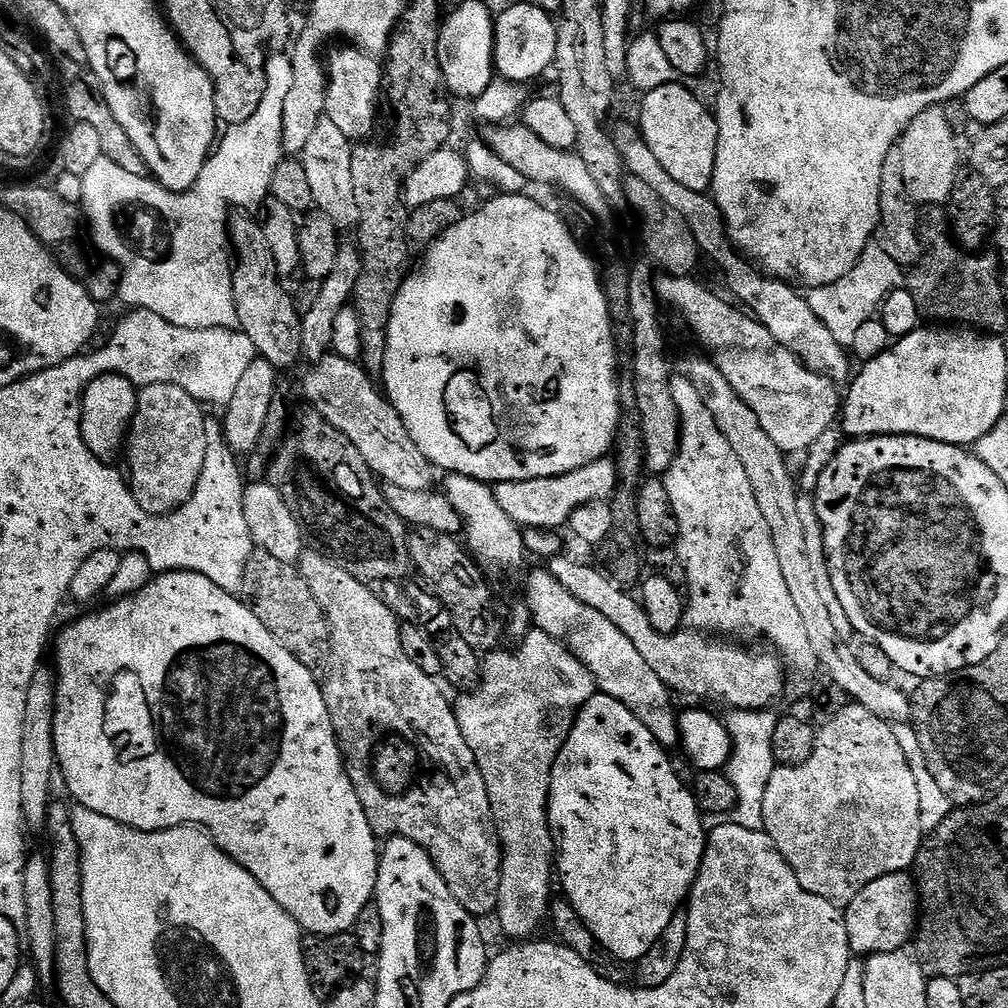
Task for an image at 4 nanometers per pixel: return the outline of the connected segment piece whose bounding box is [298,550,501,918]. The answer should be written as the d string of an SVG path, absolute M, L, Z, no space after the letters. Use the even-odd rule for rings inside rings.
M305 550L300 555L298 567L306 586L310 586L310 594L314 594L318 606L322 606L330 626L332 658L330 667L322 680L324 701L326 702L326 710L330 714L330 722L334 726L336 741L344 756L344 769L347 770L350 782L358 794L358 802L362 802L362 810L366 810L366 818L377 837L405 836L410 838L410 842L422 846L422 850L426 850L426 854L430 854L434 866L438 866L446 886L450 886L450 894L454 894L457 902L474 917L491 917L495 913L496 903L498 902L500 839L496 833L496 823L490 810L490 794L486 794L486 782L482 782L482 770L478 770L478 762L474 762L474 754L470 750L470 746L466 746L466 738L462 738L462 730L458 730L458 718L453 705L450 700L448 704L443 690L436 685L437 681L431 676L422 674L422 670L418 670L418 666L414 666L414 662L410 662L410 658L406 658L400 637L401 621L396 619L396 615L378 598L374 598L374 594L370 594L370 590L366 590L366 586L362 586L362 582L358 582L358 578L354 578L354 574L347 572L343 564L329 558L323 551L315 551Z

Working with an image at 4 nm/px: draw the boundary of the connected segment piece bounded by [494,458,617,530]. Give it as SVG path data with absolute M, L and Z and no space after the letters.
M612 458L595 460L570 474L551 476L550 478L530 478L518 482L502 482L495 485L494 491L498 506L510 514L510 518L521 529L547 528L560 530L567 525L569 518L582 506L590 502L611 501L617 489L616 461Z

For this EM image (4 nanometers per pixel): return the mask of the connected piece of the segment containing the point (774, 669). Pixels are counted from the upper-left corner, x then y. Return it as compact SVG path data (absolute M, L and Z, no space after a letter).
M567 554L553 556L547 561L546 568L554 579L566 586L566 590L570 590L570 594L574 594L574 598L578 598L578 602L592 606L598 614L606 614L606 618L610 618L610 622L614 622L614 626L634 642L646 666L650 666L650 670L654 670L654 674L658 674L673 693L685 692L688 696L697 696L700 702L717 700L738 712L771 709L772 703L783 694L786 665L771 647L747 648L744 645L747 643L695 630L681 630L667 636L650 626L650 618L646 618L646 610L639 599L621 589L600 568L579 564Z

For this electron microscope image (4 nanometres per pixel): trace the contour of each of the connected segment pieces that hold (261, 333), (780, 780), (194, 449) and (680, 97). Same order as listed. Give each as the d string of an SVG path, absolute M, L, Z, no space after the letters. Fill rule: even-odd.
M240 216L230 224L230 248L234 253L232 281L234 282L234 302L238 310L238 328L254 342L259 359L269 360L277 370L288 368L296 359L301 359L300 322L301 313L296 313L296 304L284 289L274 254L266 246L266 234L259 223Z
M855 702L846 705L837 716L830 718L830 722L819 725L814 754L810 754L810 758L806 758L802 766L777 766L774 774L770 774L770 786L766 786L766 798L762 798L762 818L764 831L768 833L782 858L786 858L798 882L802 882L802 886L810 894L818 894L818 898L826 898L826 902L837 906L847 906L851 900L858 898L859 892L866 890L866 886L870 886L874 878L882 878L895 872L908 872L916 863L916 855L926 835L922 830L922 814L918 810L918 782L914 782L914 770L910 770L910 762L906 762L902 746L898 746L895 727Z
M146 384L139 389L136 398L136 413L132 419L131 426L128 428L128 435L126 437L126 456L128 452L128 468L132 471L132 476L130 475L132 497L136 499L138 506L142 506L142 510L146 510L146 514L150 514L151 516L166 516L169 512L175 512L176 509L182 507L196 493L199 475L202 474L203 463L206 457L205 417L206 412L200 401L195 400L190 394L186 394L186 390L182 390L182 386L174 386L173 384Z
M680 82L658 86L643 93L638 127L646 146L654 150L654 158L682 186L690 190L708 192L714 178L714 162L718 150L718 126L711 107L708 108Z

